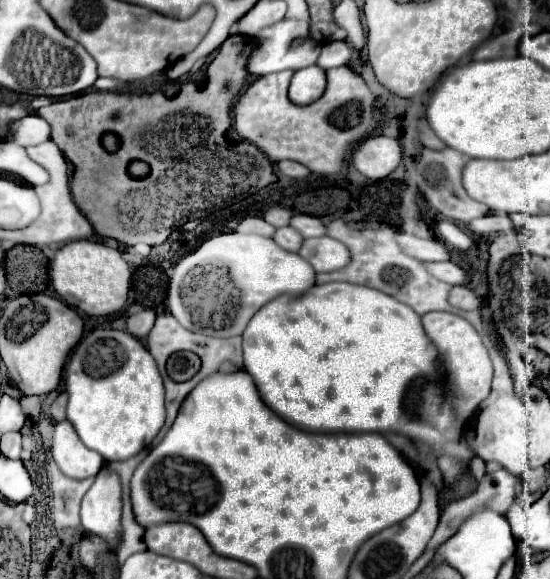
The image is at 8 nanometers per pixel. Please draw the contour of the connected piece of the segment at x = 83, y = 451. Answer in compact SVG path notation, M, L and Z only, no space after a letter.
M60 421L54 427L52 459L60 471L72 479L94 477L104 465L104 459L80 441L70 421Z

